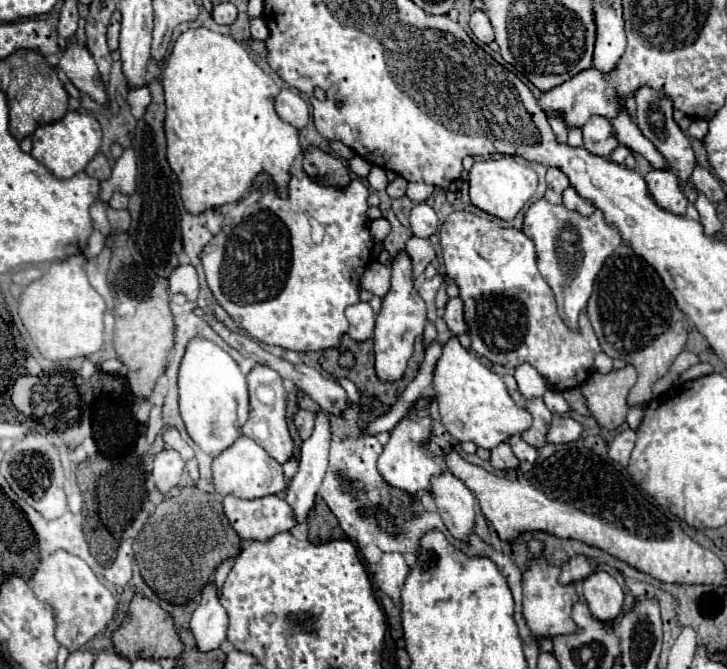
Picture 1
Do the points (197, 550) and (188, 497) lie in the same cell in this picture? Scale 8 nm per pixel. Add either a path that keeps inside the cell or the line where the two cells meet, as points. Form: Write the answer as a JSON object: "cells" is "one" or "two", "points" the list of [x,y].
{"cells":"one","points":[[181,523]]}

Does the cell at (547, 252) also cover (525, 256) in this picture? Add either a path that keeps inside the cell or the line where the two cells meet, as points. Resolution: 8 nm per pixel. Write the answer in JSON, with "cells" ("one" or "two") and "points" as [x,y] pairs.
{"cells":"two","points":[[521,229],[526,234],[526,237],[529,237],[534,242],[538,269],[554,292],[560,317],[562,317],[568,327],[573,328]]}

